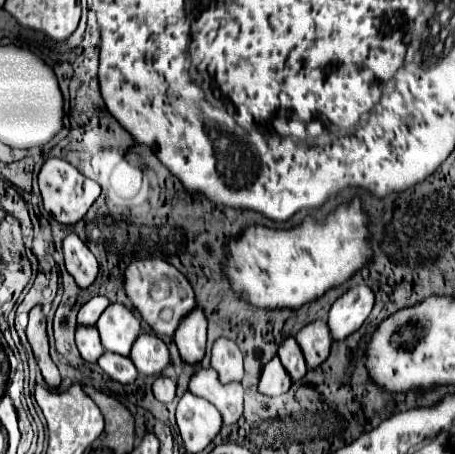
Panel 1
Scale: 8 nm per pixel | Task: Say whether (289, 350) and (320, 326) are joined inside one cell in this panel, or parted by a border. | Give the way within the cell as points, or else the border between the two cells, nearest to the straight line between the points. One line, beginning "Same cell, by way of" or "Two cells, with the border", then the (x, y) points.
Two cells, with the border (294, 334), (296, 342), (298, 342), (300, 348), (302, 349), (302, 352), (304, 353), (307, 369)

